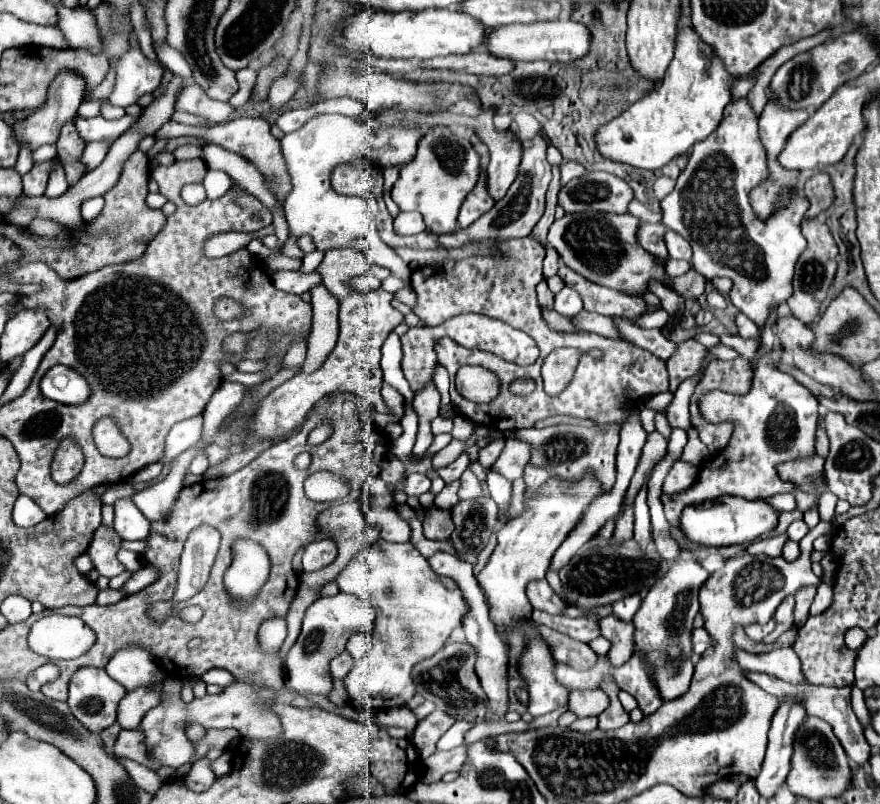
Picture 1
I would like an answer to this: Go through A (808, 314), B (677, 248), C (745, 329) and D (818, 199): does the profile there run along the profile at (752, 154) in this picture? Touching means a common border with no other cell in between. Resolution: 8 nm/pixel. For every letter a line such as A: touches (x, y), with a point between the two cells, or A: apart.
A: touches (796, 261)
B: touches (685, 239)
C: touches (750, 319)
D: touches (808, 201)

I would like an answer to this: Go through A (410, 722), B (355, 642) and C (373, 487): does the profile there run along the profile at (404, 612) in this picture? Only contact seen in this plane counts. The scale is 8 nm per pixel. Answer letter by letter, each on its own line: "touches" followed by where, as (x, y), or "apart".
A: touches (389, 708)
B: touches (367, 650)
C: touches (393, 542)

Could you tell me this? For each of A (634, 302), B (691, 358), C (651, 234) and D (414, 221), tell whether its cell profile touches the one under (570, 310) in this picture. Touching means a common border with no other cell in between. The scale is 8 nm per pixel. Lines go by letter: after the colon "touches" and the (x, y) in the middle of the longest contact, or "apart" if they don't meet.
A: touches (577, 293)
B: apart
C: apart
D: apart

